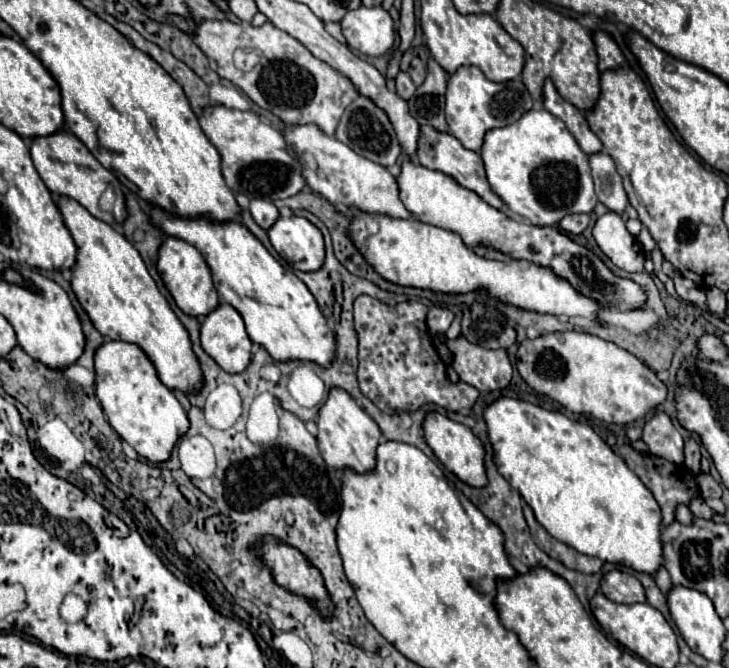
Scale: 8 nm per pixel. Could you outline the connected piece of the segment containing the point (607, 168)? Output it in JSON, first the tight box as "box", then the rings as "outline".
{"box":[590,153,628,215],"outline":[[[606,153],[590,155],[592,177],[596,185],[596,195],[610,211],[622,215],[628,207],[628,197],[622,187],[622,179],[614,167],[614,161]]]}

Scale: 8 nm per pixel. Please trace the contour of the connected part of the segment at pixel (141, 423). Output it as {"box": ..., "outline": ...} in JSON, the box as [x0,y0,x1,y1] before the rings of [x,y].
{"box":[94,341,190,463],"outline":[[[110,341],[98,349],[94,363],[96,395],[112,429],[150,463],[168,461],[178,439],[188,433],[190,421],[174,393],[162,385],[148,355],[134,343]]]}

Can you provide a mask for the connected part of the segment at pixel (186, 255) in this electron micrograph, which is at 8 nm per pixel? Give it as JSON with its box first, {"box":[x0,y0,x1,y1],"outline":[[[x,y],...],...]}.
{"box":[158,237,218,317],"outline":[[[168,237],[158,251],[158,271],[164,279],[170,295],[174,297],[176,305],[186,315],[206,317],[208,313],[212,313],[218,307],[218,293],[214,289],[210,269],[206,265],[202,253],[194,245],[182,241],[182,239],[176,239],[176,237]]]}

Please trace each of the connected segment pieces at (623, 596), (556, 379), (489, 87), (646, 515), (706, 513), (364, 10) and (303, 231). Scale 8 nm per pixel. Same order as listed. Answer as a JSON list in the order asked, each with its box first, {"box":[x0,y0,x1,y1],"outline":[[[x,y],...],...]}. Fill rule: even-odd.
[{"box":[602,571,646,603],"outline":[[[610,571],[602,579],[602,593],[614,603],[646,603],[646,591],[642,583],[622,571]]]},{"box":[516,333,666,423],"outline":[[[546,333],[536,339],[524,339],[516,353],[516,365],[522,375],[522,379],[538,393],[548,395],[550,399],[558,401],[572,413],[588,413],[596,419],[602,419],[606,423],[632,423],[646,415],[652,407],[662,403],[666,399],[666,385],[656,377],[654,371],[650,371],[640,359],[630,355],[628,351],[616,347],[610,341],[598,339],[588,333]]]},{"box":[446,65,534,151],"outline":[[[474,65],[458,69],[448,79],[446,121],[448,121],[450,133],[470,151],[480,151],[484,143],[484,135],[490,129],[506,127],[514,123],[524,113],[528,113],[532,107],[534,107],[534,101],[520,79],[506,81],[506,83],[494,83],[494,81],[488,81],[484,73]]]},{"box":[484,397,664,575],"outline":[[[500,397],[488,405],[484,409],[484,419],[494,447],[494,463],[498,471],[514,489],[520,491],[524,501],[534,509],[540,525],[544,525],[552,537],[578,549],[580,553],[620,567],[630,567],[638,573],[654,575],[664,565],[662,513],[658,501],[628,469],[624,459],[618,457],[590,425],[510,397]]]},{"box":[688,497,712,519],"outline":[[[700,497],[692,499],[688,507],[690,507],[690,511],[692,511],[694,517],[704,517],[704,519],[710,519],[710,517],[712,517],[712,509],[710,509]]]},{"box":[340,7,396,57],"outline":[[[358,7],[358,9],[354,9],[354,13],[346,13],[346,17],[342,19],[340,25],[342,25],[342,33],[348,41],[348,47],[352,47],[364,55],[380,57],[380,55],[392,51],[392,47],[394,47],[394,39],[396,39],[394,21],[384,7]]]},{"box":[268,217,324,271],"outline":[[[280,217],[268,231],[272,247],[298,271],[318,271],[324,265],[324,239],[308,219]]]}]

